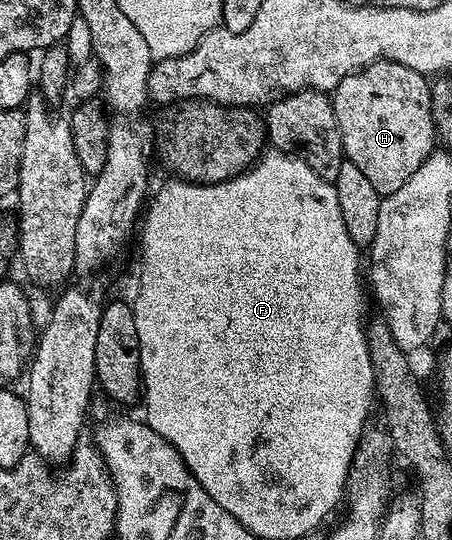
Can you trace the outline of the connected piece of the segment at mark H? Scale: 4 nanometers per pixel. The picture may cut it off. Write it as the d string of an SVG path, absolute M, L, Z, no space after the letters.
M377 60L366 68L347 74L347 78L343 78L343 82L333 89L331 99L346 161L359 166L360 172L382 197L399 190L399 186L403 186L403 182L407 182L407 178L411 178L411 174L415 174L415 170L419 170L419 166L423 166L426 158L435 151L433 89L426 73L411 70L411 66L403 66L399 62Z

